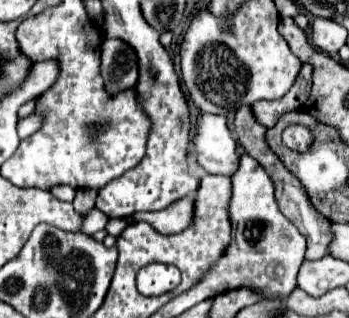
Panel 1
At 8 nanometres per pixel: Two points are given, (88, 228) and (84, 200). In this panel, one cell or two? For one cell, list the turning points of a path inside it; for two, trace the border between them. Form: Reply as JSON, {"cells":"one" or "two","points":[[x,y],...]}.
{"cells":"two","points":[[81,214],[83,212],[89,211],[90,209],[95,208]]}

